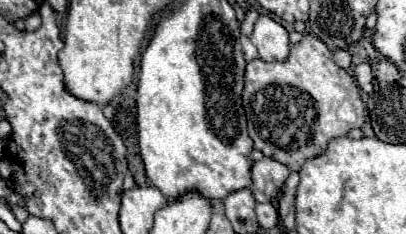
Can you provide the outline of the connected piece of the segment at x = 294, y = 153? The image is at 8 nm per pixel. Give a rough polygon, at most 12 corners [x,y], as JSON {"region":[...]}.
{"region":[[313,34],[247,62],[255,148],[295,172],[361,128],[357,80]]}

